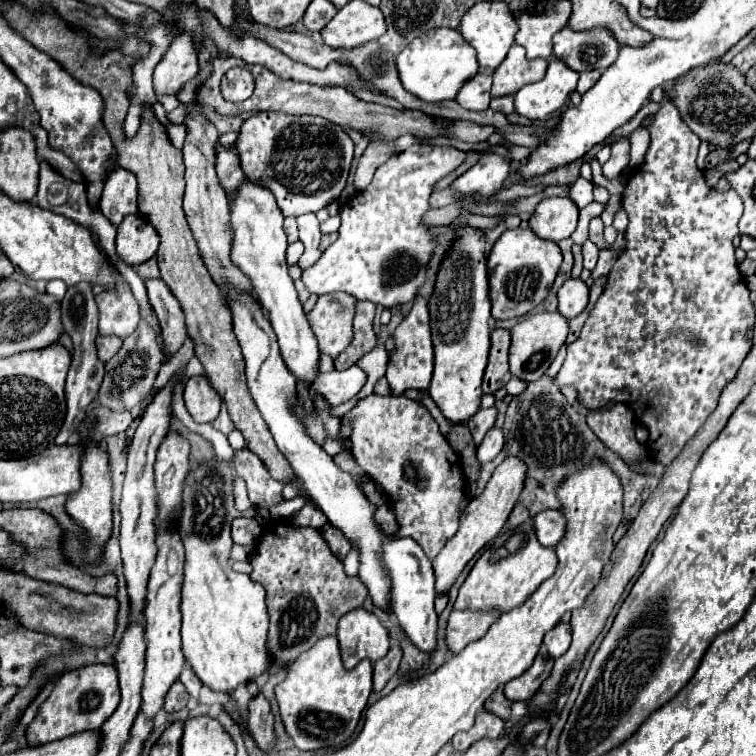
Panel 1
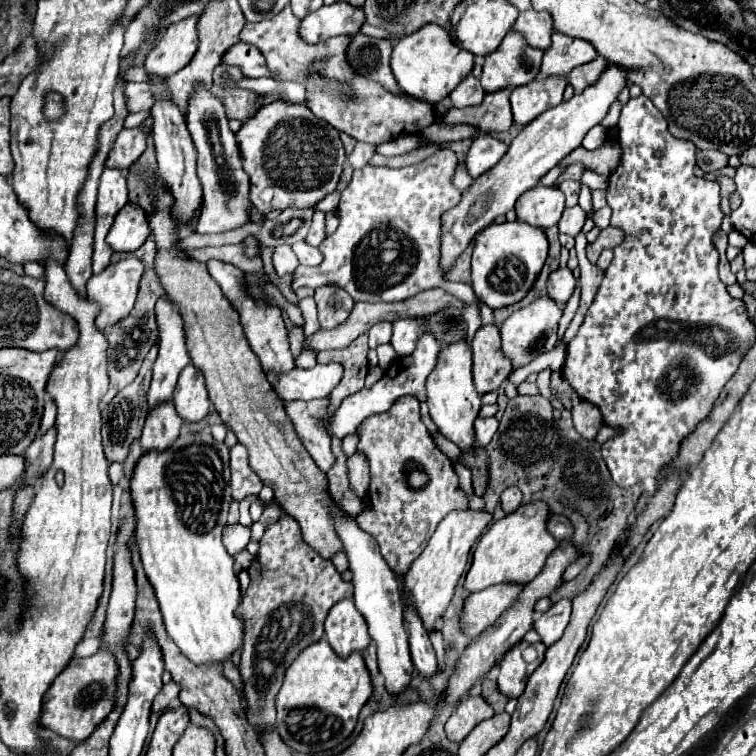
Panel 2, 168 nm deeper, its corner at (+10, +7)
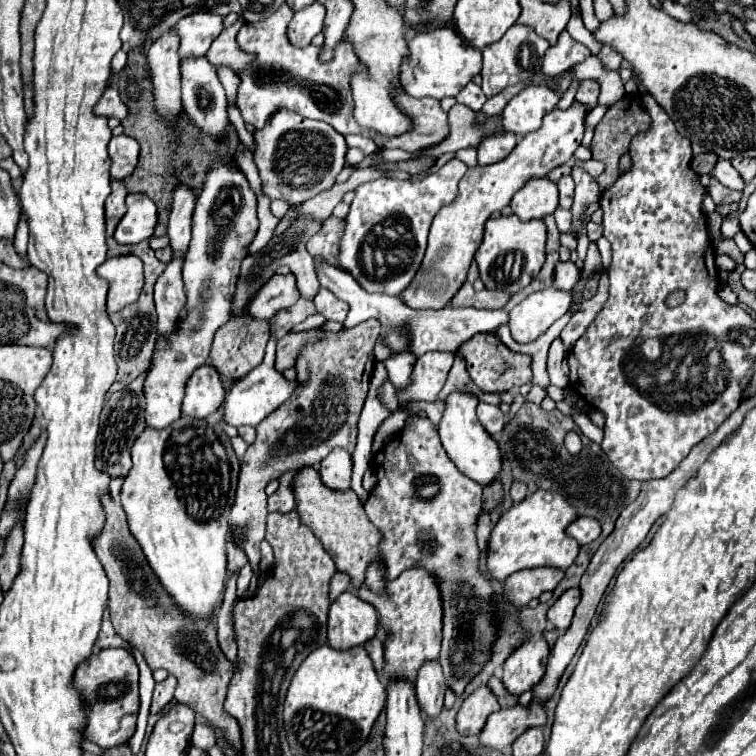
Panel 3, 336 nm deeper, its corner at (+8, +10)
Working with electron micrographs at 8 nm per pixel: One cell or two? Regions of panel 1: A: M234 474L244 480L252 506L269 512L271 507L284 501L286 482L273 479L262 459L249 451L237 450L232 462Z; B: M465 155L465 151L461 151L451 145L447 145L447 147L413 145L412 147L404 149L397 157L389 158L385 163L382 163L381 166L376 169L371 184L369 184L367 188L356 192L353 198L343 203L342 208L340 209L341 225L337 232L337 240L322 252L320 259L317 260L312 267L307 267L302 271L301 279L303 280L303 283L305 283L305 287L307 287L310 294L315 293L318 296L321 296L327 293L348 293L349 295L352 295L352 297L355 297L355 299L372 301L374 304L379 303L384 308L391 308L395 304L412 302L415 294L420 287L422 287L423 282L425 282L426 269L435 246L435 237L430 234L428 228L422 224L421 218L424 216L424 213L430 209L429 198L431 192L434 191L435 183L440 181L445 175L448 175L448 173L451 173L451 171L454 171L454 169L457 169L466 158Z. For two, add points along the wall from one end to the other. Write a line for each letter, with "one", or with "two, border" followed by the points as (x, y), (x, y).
A: one
B: one

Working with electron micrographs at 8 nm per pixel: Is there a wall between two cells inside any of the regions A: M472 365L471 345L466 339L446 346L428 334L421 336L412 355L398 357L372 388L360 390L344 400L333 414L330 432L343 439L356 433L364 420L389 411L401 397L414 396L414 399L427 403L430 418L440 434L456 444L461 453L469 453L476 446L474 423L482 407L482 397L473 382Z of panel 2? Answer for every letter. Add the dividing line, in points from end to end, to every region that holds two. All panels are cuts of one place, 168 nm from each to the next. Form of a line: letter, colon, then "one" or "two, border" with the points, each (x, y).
A: two, border (441, 345), (439, 360), (425, 381), (426, 401)

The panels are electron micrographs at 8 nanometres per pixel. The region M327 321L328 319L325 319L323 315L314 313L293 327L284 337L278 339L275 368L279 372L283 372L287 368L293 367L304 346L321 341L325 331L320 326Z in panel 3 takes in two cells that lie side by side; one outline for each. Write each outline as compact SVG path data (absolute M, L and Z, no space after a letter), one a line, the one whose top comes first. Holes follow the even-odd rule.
M315 314L314 315L309 315L309 317L306 317L303 322L299 323L293 329L291 329L290 332L295 333L298 332L300 333L301 331L307 331L309 329L314 329L314 328L321 328L320 326L323 325L323 323L327 322L328 319L325 319L323 315L321 314Z
M321 328L309 329L307 331L301 331L300 333L286 333L276 343L275 368L279 372L283 372L287 368L293 367L299 358L299 354L303 351L304 346L321 341L324 334L325 331Z

